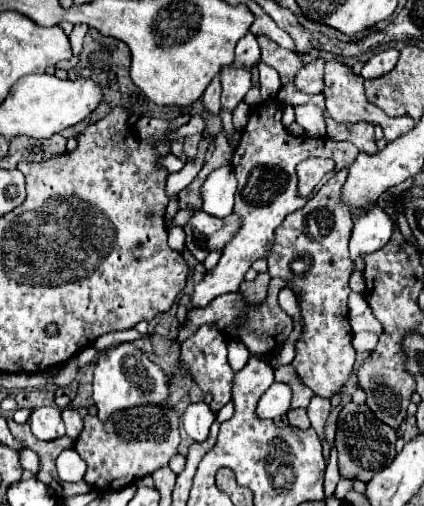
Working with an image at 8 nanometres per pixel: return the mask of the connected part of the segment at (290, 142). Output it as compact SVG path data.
M263 101L253 107L249 121L241 133L241 143L235 149L233 155L233 171L239 181L239 189L235 193L235 209L233 213L239 215L241 227L233 235L233 239L223 247L223 255L215 269L205 273L203 281L195 285L191 305L193 307L205 307L215 297L237 291L239 283L243 281L247 269L253 265L253 261L261 259L269 249L273 241L273 231L281 225L281 221L301 209L305 201L297 195L297 177L295 177L295 165L307 157L329 157L335 161L335 169L317 184L313 195L341 169L347 169L353 165L353 161L359 155L359 149L347 141L331 141L327 137L295 137L291 135L283 123L281 123L283 107L275 101Z

